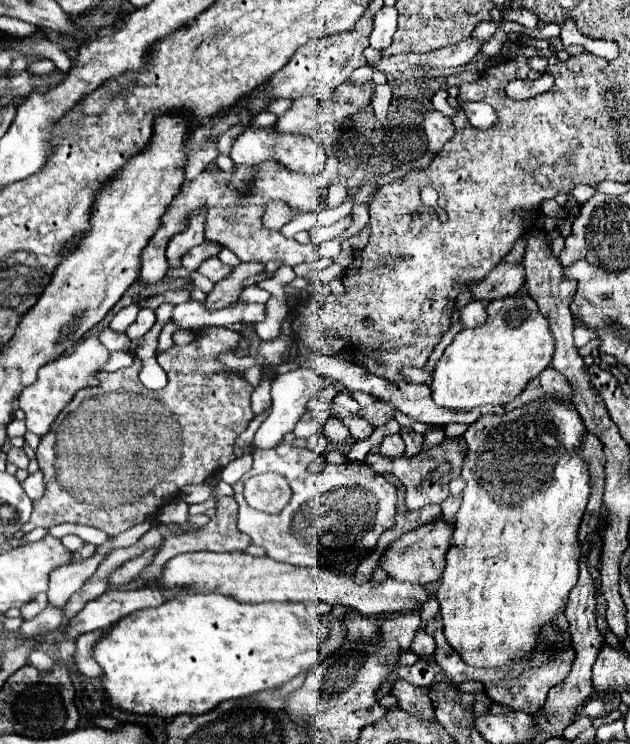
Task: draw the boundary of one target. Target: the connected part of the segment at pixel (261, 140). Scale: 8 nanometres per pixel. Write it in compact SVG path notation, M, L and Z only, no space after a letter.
M274 128L268 130L244 130L230 152L230 158L234 158L236 166L244 166L244 164L260 164L268 158L278 160L280 164L284 164L290 170L296 172L306 172L306 174L320 174L324 170L324 162L326 162L326 154L320 142L304 138L304 136L292 136L292 134L278 134Z

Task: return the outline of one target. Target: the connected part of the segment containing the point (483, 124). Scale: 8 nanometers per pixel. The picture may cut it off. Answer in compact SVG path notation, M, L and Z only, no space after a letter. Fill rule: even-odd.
M470 102L470 104L464 104L462 108L470 124L474 124L474 128L488 128L498 118L496 112L486 102Z

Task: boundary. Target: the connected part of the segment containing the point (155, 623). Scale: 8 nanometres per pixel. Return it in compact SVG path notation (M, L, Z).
M182 592L174 596L174 600L166 600L166 604L138 610L118 620L118 624L94 644L92 656L104 670L102 686L106 690L106 702L112 708L174 718L178 714L198 716L210 712L224 700L236 700L282 686L300 670L308 670L328 658L342 642L344 626L338 620L328 618L326 624L324 620L316 624L306 618L306 606L300 602L240 604L220 594Z

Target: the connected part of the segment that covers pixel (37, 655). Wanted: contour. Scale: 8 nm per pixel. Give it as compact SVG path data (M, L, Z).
M34 649L29 656L29 663L41 671L49 671L54 665L51 657L41 649Z

